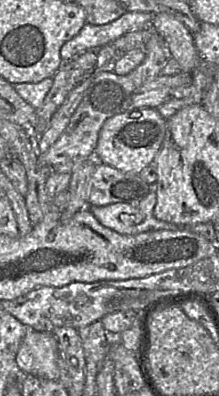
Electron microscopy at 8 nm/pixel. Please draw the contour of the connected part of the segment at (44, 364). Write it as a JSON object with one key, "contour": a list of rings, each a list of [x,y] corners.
{"contour":[[[28,329],[16,356],[16,364],[25,375],[58,380],[58,342],[53,333]]]}

